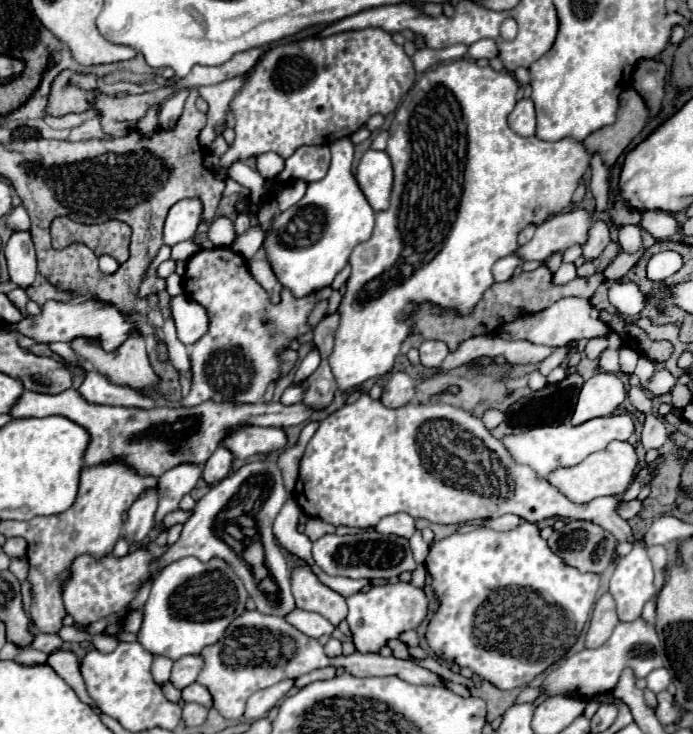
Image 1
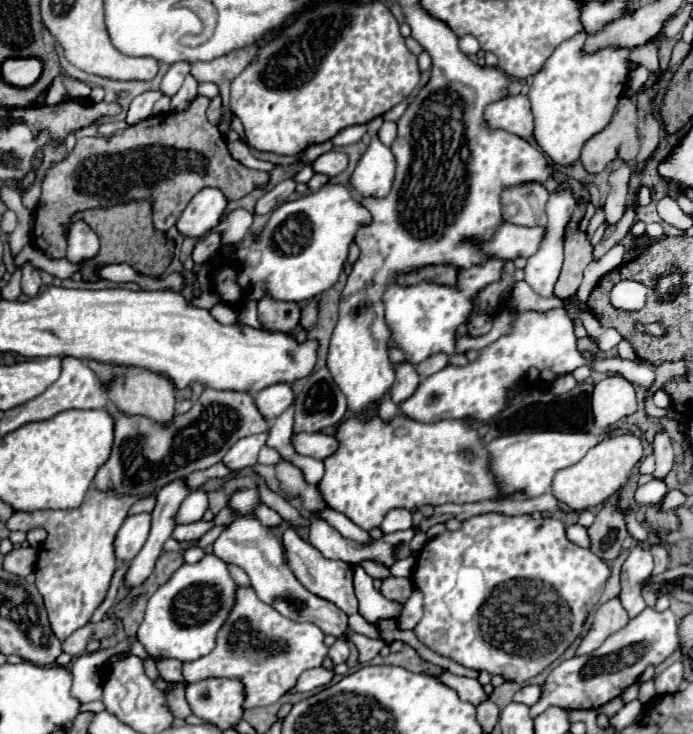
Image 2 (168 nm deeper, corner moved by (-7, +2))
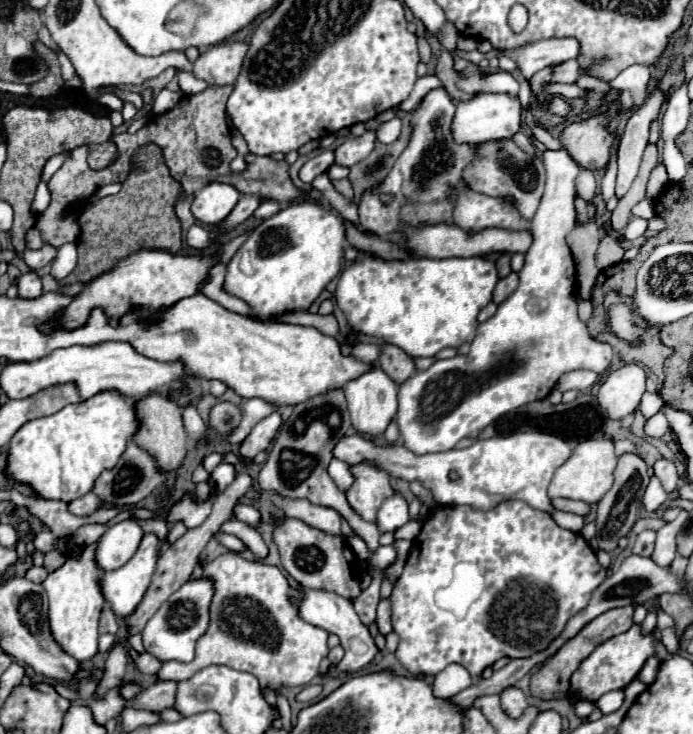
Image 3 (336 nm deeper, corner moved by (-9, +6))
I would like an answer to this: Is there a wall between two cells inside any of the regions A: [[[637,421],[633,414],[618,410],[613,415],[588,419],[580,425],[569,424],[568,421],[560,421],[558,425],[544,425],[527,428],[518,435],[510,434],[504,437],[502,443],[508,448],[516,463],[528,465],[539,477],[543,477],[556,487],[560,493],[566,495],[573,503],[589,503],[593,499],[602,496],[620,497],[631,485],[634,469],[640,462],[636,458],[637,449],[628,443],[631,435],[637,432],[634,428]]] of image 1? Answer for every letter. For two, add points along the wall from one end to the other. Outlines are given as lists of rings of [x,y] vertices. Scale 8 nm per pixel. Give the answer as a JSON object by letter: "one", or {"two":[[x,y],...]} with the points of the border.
{"A":{"two":[[627,442],[612,440],[602,450],[588,454],[571,466],[558,466],[544,477]]}}

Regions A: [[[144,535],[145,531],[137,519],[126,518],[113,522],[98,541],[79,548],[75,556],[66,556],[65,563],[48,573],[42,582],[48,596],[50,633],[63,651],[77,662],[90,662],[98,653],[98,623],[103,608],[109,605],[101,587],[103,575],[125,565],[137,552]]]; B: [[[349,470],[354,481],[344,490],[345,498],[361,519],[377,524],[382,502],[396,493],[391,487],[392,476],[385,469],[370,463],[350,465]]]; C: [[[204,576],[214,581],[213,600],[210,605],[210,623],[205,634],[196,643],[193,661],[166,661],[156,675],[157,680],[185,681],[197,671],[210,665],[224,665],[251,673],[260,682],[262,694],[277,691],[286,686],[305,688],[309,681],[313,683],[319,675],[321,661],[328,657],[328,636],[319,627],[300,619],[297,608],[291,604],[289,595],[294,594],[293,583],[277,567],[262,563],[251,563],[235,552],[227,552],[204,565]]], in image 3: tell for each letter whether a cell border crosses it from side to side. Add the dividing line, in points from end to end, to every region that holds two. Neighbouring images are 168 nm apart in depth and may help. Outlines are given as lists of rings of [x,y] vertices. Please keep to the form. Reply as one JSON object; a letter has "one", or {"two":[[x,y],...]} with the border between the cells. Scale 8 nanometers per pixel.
{"A":{"two":[[98,539],[95,550],[96,562],[106,571]]},"B":"one","C":"one"}

